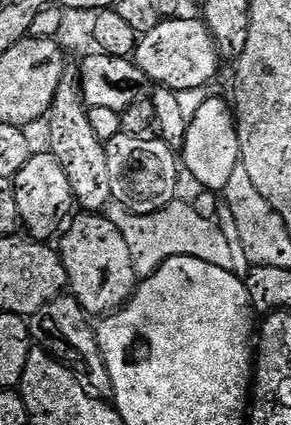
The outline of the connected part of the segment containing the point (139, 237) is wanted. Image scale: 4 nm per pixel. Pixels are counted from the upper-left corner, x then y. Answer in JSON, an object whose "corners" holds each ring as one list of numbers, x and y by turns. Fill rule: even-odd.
{"corners":[[177,200,157,214,132,214,119,204,109,205,106,217,122,232,122,236,132,247,136,269,141,275,152,274,167,258,190,256,198,260,206,260,223,270,232,270,236,258,232,255,233,239,228,239,215,225,213,219,205,217,192,206,183,206]]}

